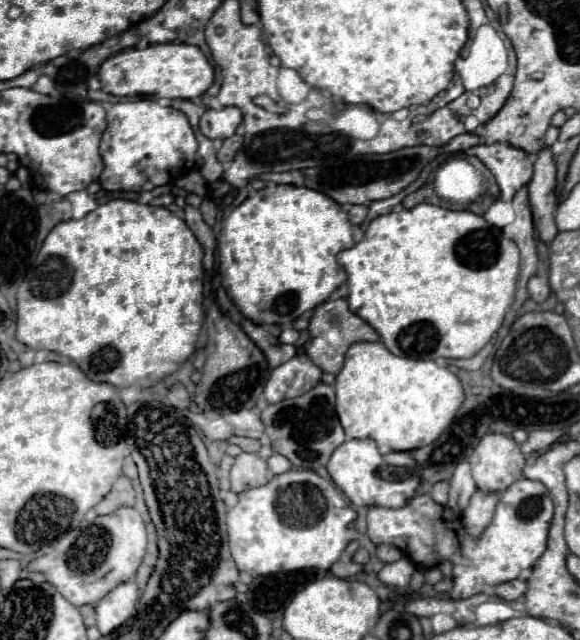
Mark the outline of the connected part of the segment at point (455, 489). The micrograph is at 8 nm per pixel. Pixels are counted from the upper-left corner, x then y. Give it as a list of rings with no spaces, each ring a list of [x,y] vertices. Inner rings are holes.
[[[462,462],[462,464],[458,464],[458,468],[456,468],[456,472],[450,480],[448,506],[456,514],[462,514],[474,492],[476,492],[476,484],[474,484],[474,478],[472,478],[472,472],[470,472],[470,464]]]

